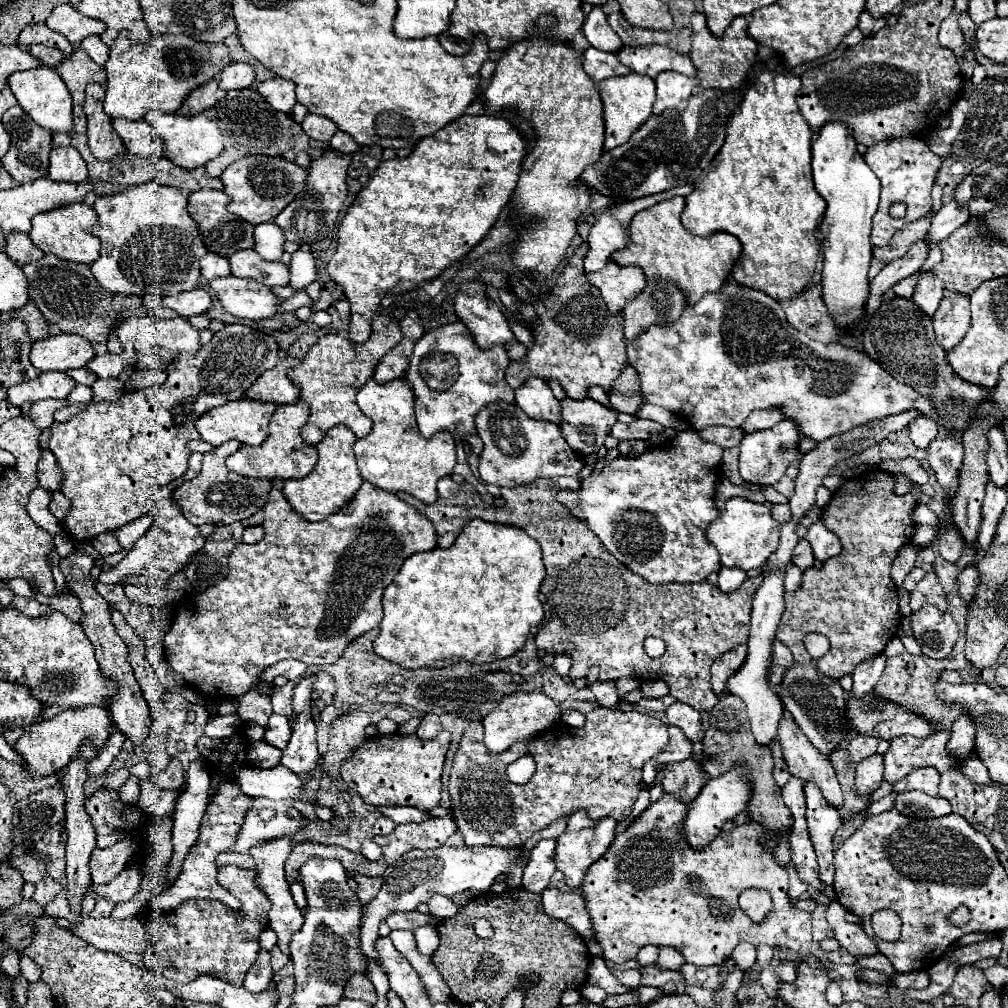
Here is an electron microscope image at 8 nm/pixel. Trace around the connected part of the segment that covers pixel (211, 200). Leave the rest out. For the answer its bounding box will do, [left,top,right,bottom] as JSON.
[188,190,254,258]

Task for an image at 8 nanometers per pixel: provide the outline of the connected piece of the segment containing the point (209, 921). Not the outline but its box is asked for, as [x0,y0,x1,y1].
[138,866,270,986]

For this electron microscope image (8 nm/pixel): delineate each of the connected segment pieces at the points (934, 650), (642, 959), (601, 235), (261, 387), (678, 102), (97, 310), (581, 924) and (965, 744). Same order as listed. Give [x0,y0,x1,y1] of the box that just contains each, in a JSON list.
[[910,606,958,660],[636,946,658,966],[584,184,692,272],[246,356,300,404],[654,72,696,114],[22,254,142,342],[542,888,603,956],[948,714,976,758]]

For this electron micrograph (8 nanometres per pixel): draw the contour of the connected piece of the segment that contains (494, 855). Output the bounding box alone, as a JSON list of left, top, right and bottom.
[360,846,526,966]

